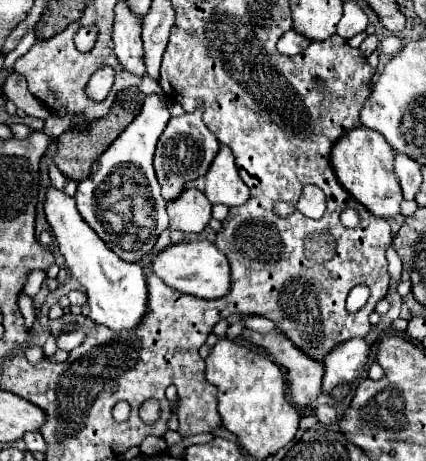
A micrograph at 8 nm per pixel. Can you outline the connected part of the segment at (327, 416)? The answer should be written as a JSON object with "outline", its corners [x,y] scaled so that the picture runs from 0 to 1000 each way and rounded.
{"outline":[[[746,879],[732,887],[732,900],[746,909],[746,918],[756,922],[775,922],[784,918],[793,905],[789,905],[789,887],[779,879]]]}

